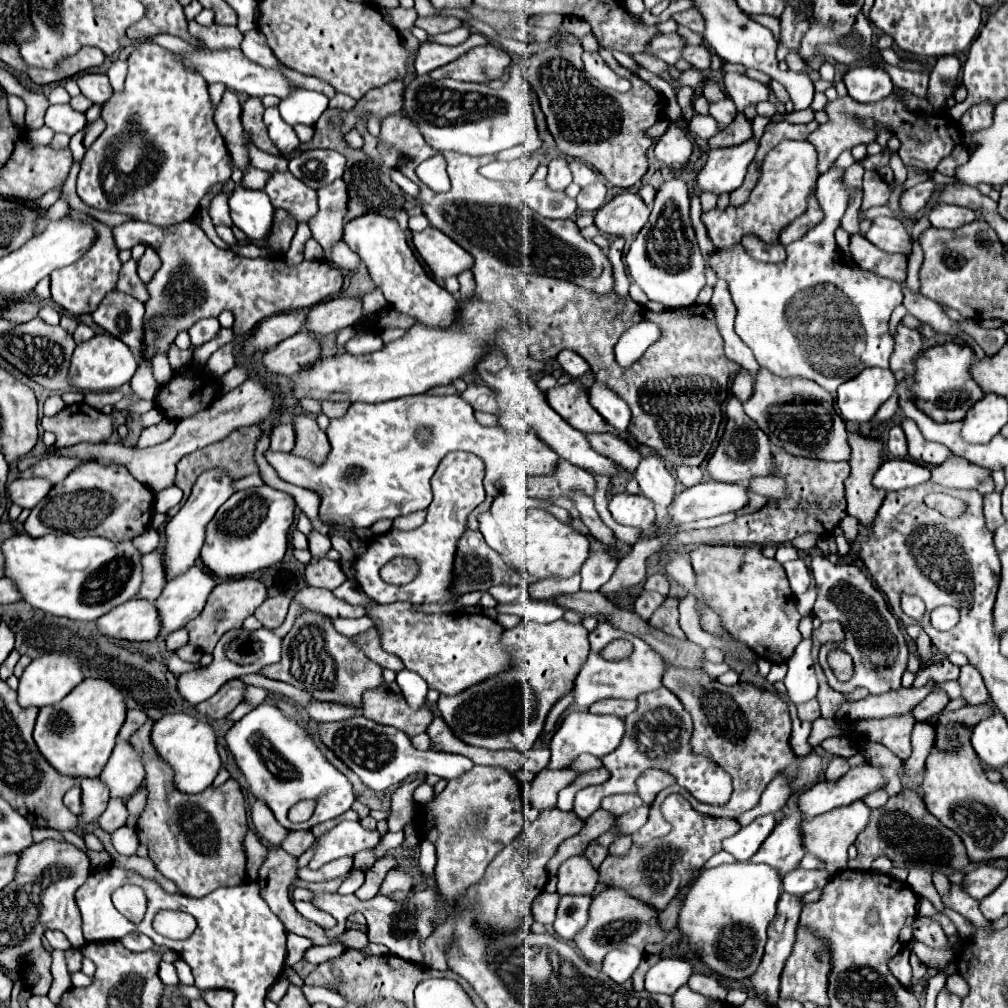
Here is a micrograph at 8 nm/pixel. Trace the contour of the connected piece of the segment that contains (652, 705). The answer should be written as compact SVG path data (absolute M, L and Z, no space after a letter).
M658 688L646 694L638 696L638 708L636 712L626 716L626 734L624 734L624 744L612 756L604 756L602 762L610 772L610 780L600 784L600 786L588 786L576 794L574 800L574 812L582 820L590 818L598 808L602 798L612 796L612 794L636 794L636 780L644 770L658 768L664 772L670 772L676 776L678 784L686 788L694 798L706 804L726 804L730 794L732 794L732 784L730 776L712 760L700 758L692 754L690 748L690 734L692 734L692 720L690 714L684 710L682 702L668 690L668 688Z

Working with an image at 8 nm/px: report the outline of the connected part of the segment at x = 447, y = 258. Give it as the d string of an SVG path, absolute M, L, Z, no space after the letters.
M428 226L422 232L412 232L412 244L436 278L460 274L474 264L474 258L462 246L434 226Z

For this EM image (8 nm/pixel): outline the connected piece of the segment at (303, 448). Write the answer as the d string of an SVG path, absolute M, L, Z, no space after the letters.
M300 414L292 422L294 434L296 434L296 444L292 454L296 456L308 456L316 460L316 464L324 462L324 456L328 454L328 438L316 424L316 420L310 414Z

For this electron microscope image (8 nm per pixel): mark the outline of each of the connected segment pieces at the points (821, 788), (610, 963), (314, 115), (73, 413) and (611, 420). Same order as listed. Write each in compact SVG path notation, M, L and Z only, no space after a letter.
M864 762L856 768L850 768L840 780L828 782L822 780L816 786L800 794L798 808L806 818L824 814L828 810L848 806L854 800L862 800L874 790L884 790L886 778L882 770L870 762Z
M636 946L616 948L606 954L604 964L602 964L602 972L606 976L610 976L614 982L622 984L634 974L634 970L638 968L642 958L644 958L644 954Z
M294 88L286 98L280 98L278 110L280 116L290 124L308 124L314 126L320 114L328 108L328 98L322 92Z
M72 404L56 416L42 418L42 428L56 434L56 446L68 448L80 442L106 442L112 434L112 416L90 408L88 404Z
M592 384L590 388L590 402L596 408L596 412L618 432L626 432L630 424L630 408L624 400L620 400L612 390L608 390L602 384Z

